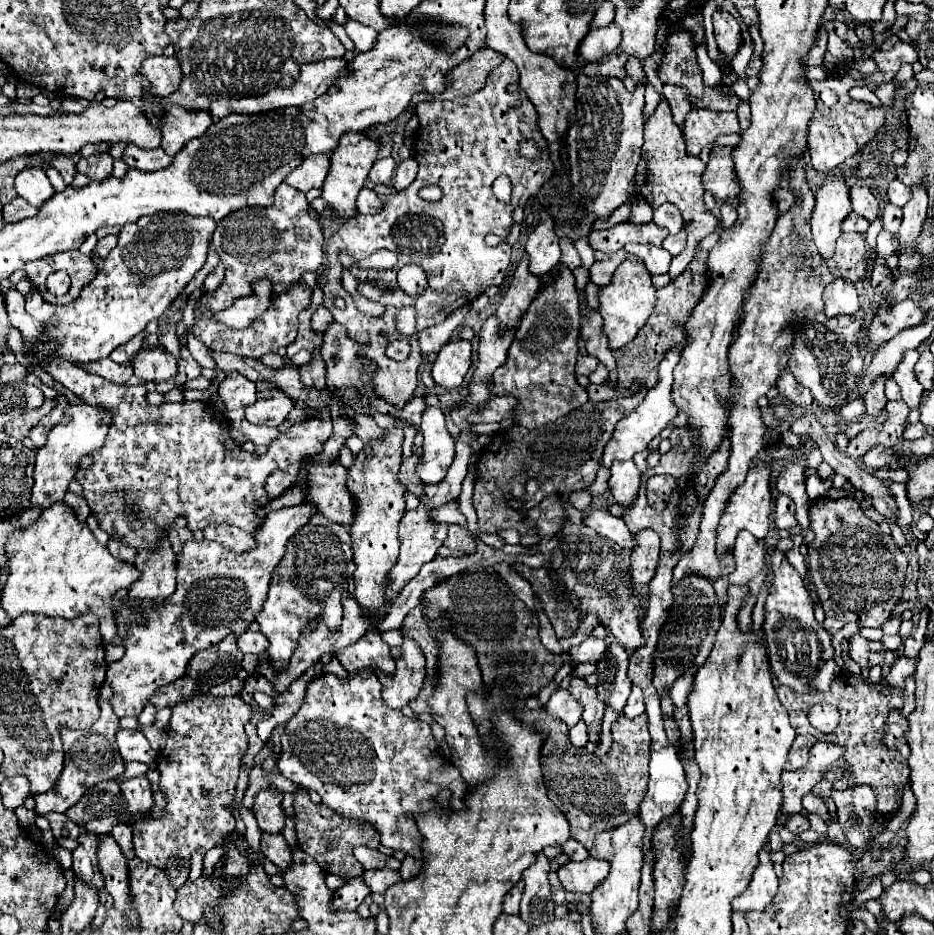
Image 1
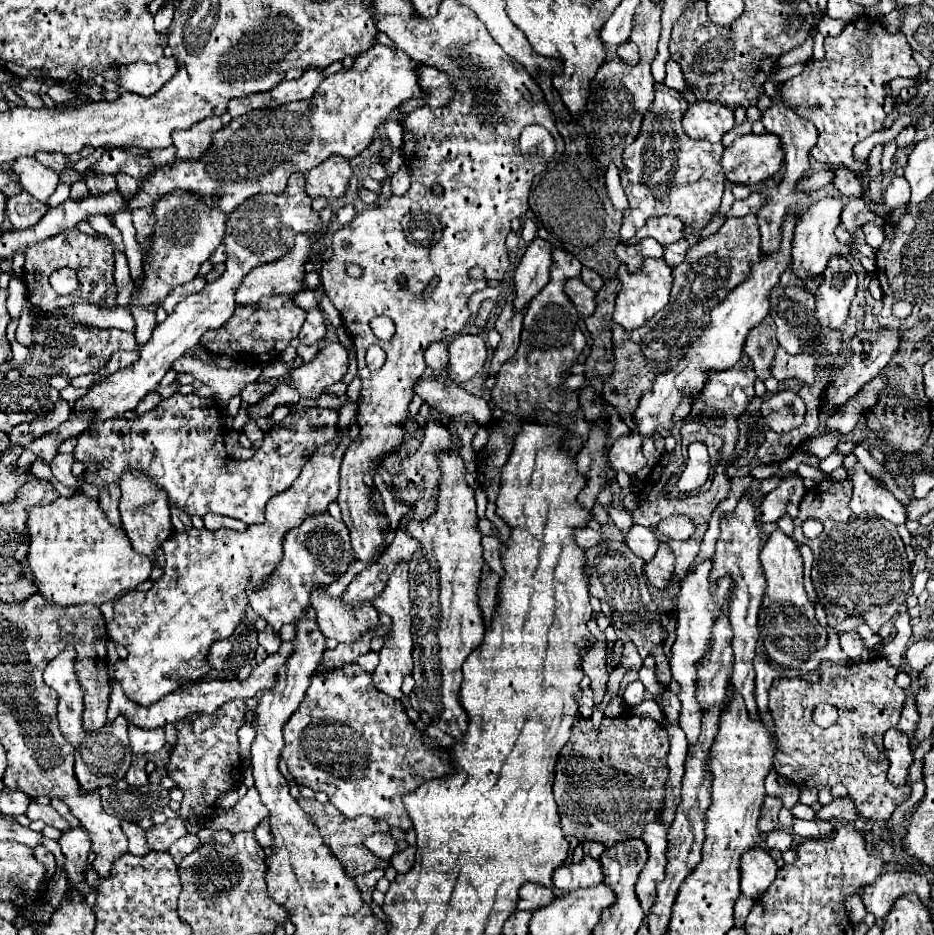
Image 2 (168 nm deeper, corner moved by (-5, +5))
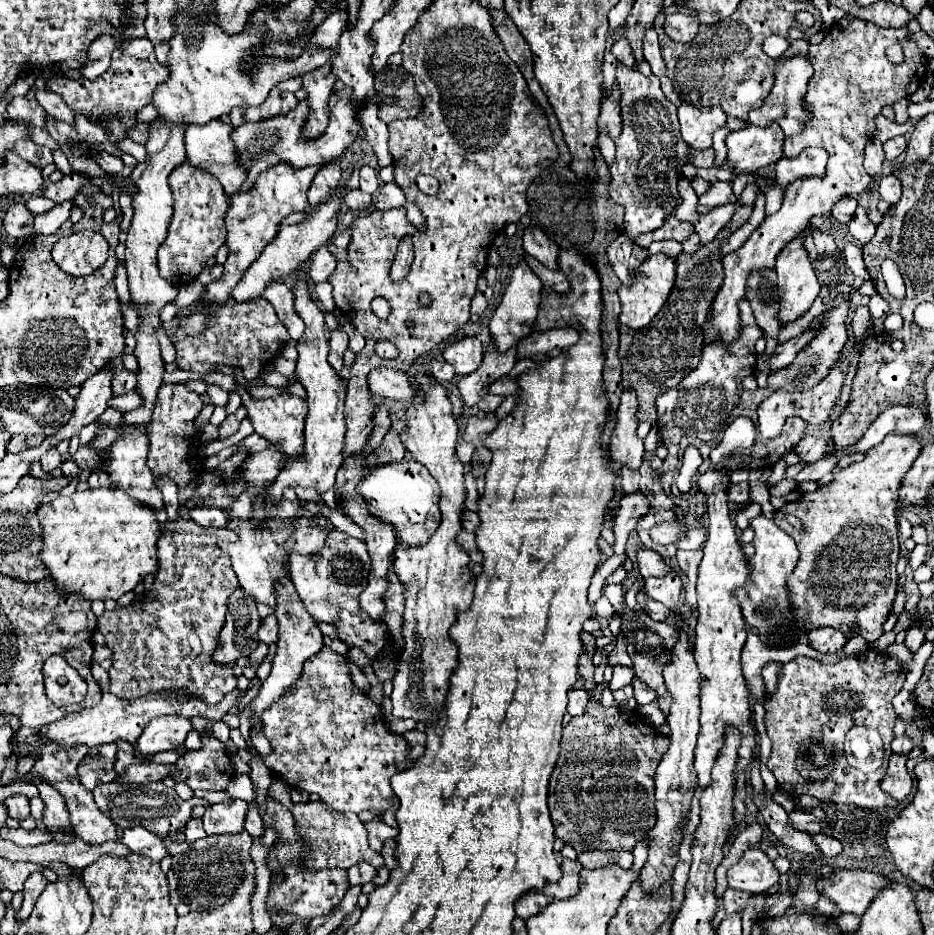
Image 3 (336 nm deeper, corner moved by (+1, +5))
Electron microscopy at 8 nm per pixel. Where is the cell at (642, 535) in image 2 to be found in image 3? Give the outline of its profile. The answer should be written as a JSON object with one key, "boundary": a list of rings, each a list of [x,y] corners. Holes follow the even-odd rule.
{"boundary":[[[650,549],[638,551],[636,559],[638,559],[638,571],[644,579],[646,577],[666,577],[666,573],[672,571],[672,567],[668,567],[666,561],[656,551],[650,551]]]}

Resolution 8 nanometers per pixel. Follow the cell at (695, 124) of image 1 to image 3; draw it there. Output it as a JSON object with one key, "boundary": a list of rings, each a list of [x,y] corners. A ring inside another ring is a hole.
{"boundary":[[[682,103],[678,107],[678,121],[682,139],[692,149],[708,149],[712,147],[712,133],[718,127],[726,125],[726,113],[718,107],[692,107],[690,103]]]}

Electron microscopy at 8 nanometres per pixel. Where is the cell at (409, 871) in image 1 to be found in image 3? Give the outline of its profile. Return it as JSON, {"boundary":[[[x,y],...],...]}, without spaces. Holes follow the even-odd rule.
{"boundary":[[[387,840],[381,851],[385,861],[385,866],[388,867],[388,869],[394,869],[394,867],[396,867],[396,863],[394,863],[394,861],[396,861],[396,859],[394,859],[395,848],[395,840]]]}

